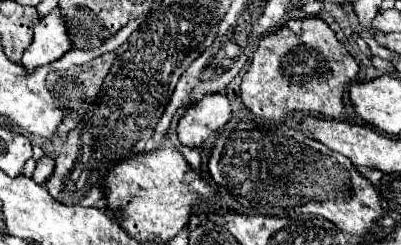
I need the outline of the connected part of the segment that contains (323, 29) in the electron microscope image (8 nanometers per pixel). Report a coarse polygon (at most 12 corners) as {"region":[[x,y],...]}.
{"region":[[316,16],[260,40],[240,96],[260,118],[334,120],[356,60]]}

